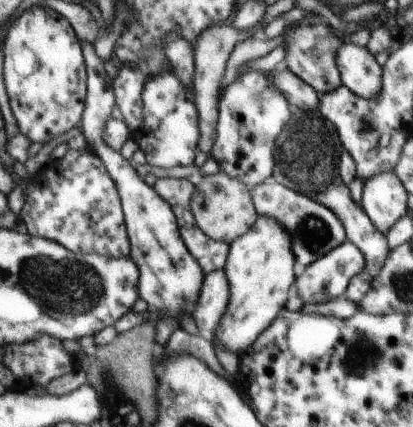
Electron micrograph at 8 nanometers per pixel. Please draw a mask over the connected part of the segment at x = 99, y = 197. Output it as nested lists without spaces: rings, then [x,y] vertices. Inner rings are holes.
[[[86,148],[80,151],[69,149],[62,159],[50,161],[37,173],[24,192],[22,210],[19,214],[25,222],[25,231],[36,237],[60,242],[75,254],[99,253],[111,258],[132,254],[132,242],[120,190],[103,159]]]

